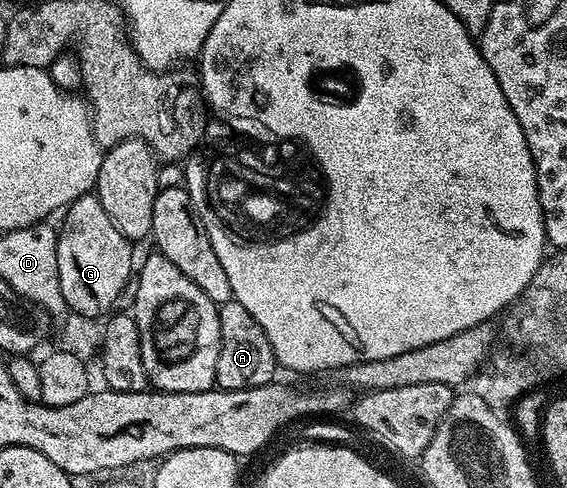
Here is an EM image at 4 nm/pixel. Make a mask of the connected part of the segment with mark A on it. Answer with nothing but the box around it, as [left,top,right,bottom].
[216,298,276,391]

